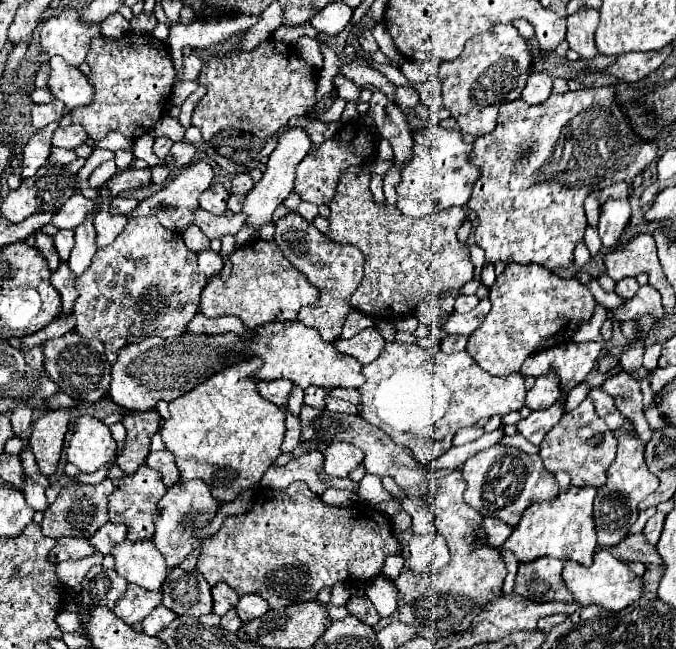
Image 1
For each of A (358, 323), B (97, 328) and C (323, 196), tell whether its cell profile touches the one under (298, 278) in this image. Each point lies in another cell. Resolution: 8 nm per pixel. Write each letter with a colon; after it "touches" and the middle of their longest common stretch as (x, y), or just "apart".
A: apart
B: touches (200, 296)
C: apart

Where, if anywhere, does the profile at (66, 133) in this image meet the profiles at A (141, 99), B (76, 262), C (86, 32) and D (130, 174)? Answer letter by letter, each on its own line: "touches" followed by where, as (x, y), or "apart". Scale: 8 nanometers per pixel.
A: touches (82, 127)
B: apart
C: apart
D: apart

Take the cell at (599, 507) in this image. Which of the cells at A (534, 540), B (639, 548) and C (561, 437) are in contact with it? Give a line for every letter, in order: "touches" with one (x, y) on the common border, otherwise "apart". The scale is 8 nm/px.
A: touches (593, 519)
B: touches (618, 542)
C: touches (612, 461)

